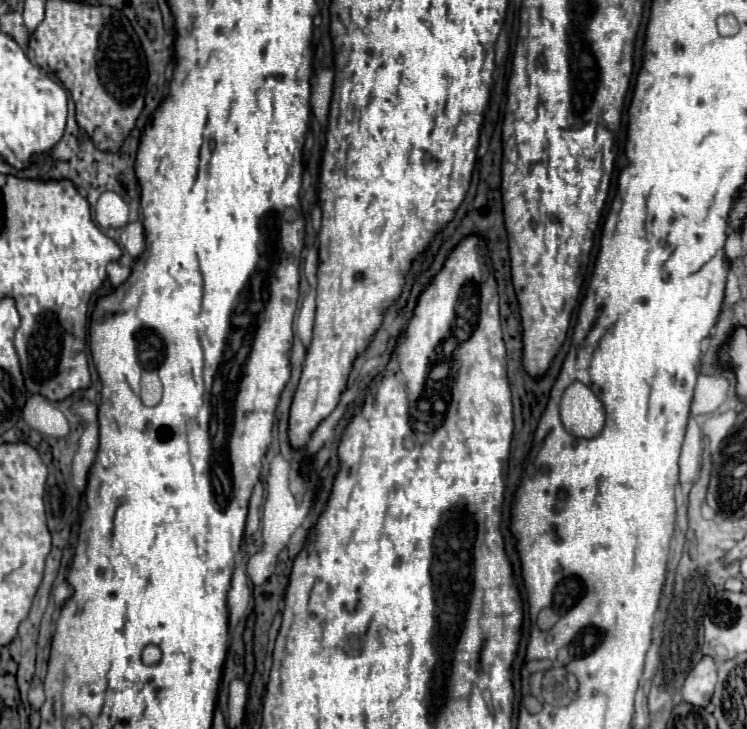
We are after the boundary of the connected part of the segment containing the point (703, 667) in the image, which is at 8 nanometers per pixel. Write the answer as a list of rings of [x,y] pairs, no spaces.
[[[704,656],[688,674],[682,686],[682,698],[692,706],[708,706],[716,686],[716,662]]]

